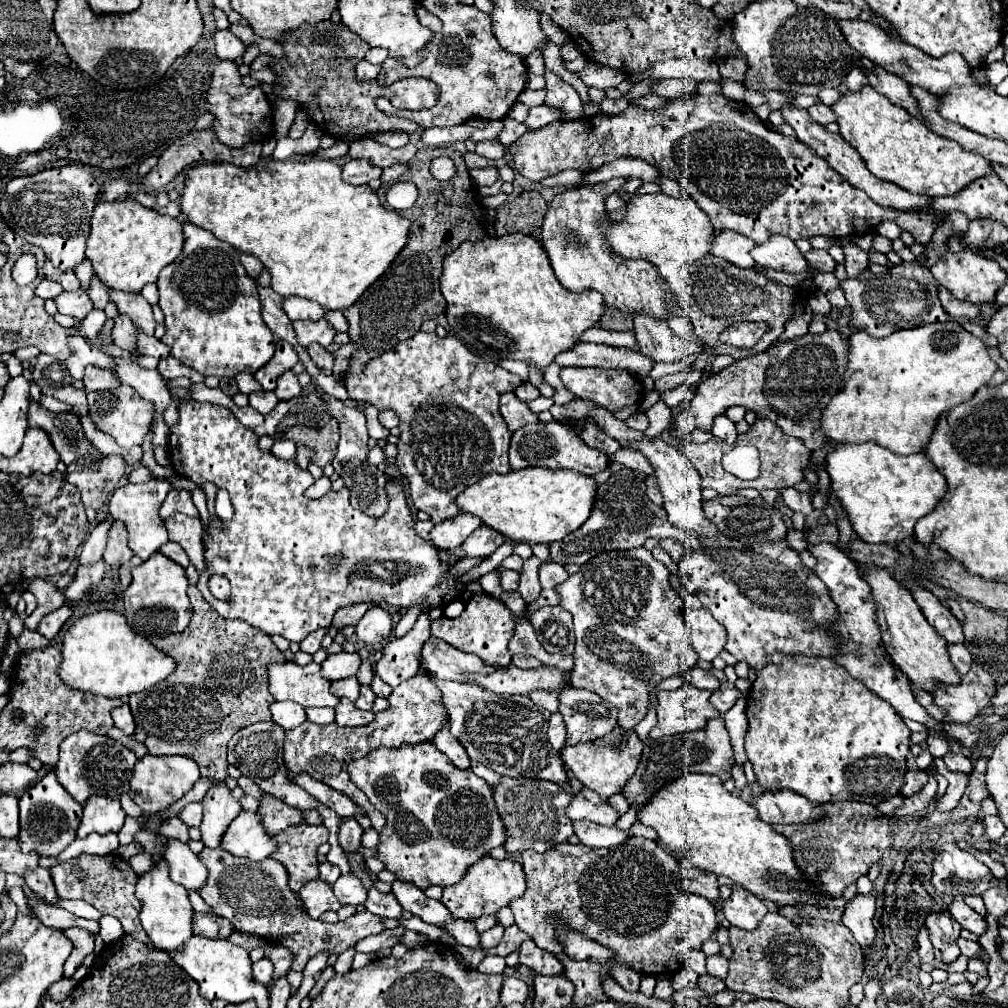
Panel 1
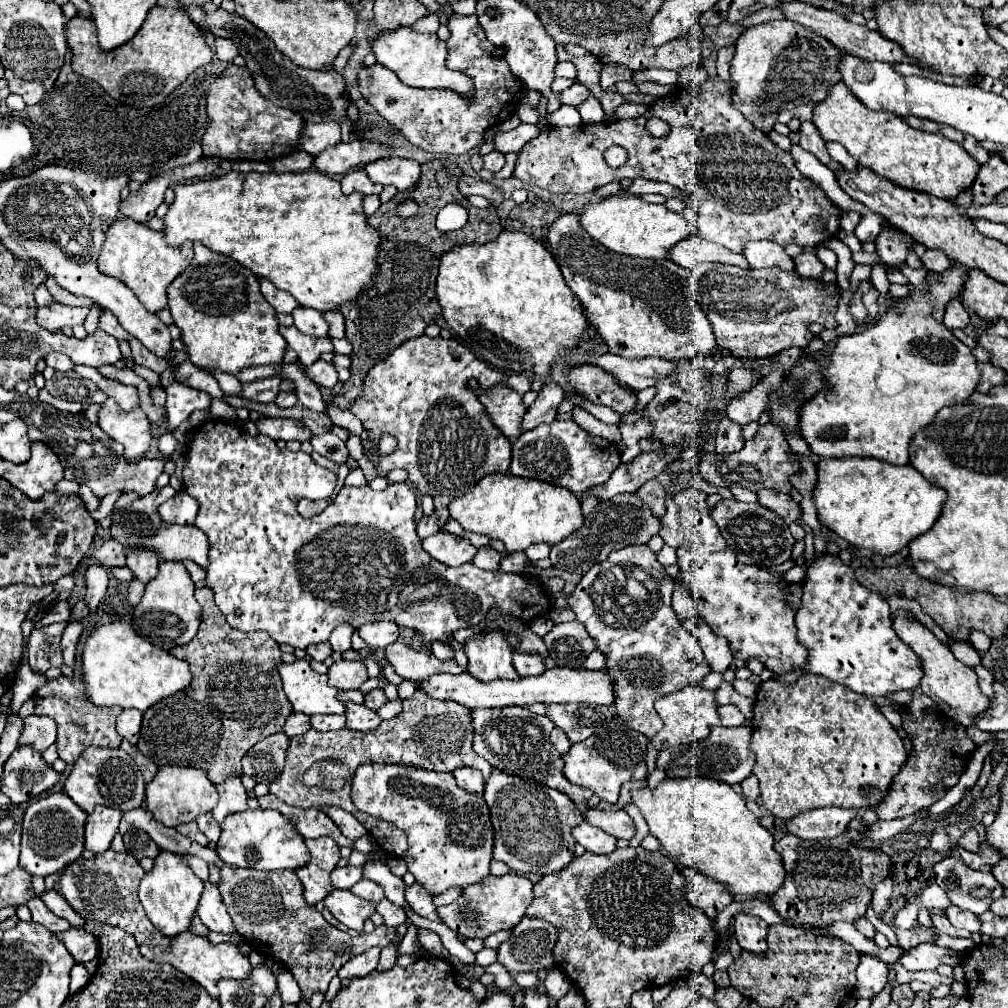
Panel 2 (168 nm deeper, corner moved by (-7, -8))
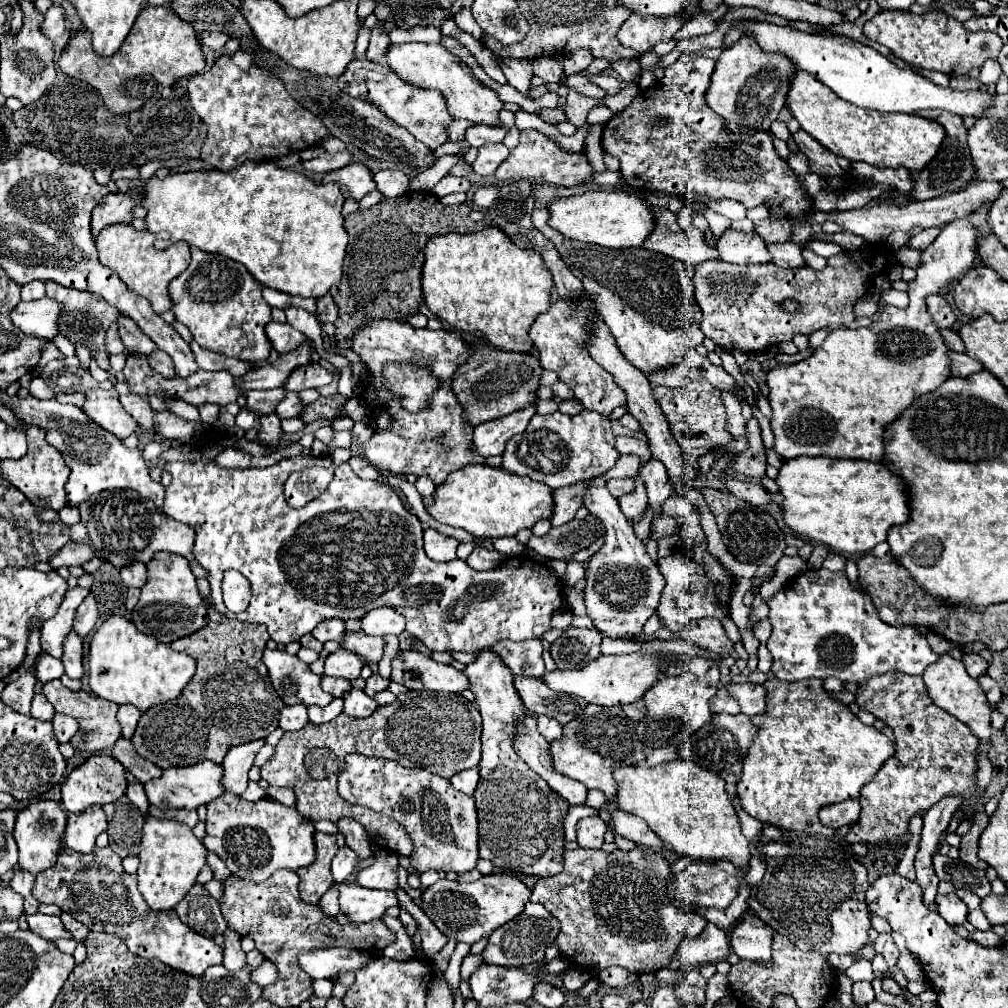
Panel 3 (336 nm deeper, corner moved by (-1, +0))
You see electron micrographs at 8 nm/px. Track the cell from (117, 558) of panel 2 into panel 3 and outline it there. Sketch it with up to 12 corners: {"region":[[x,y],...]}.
{"region":[[67,543],[49,559],[53,569],[61,565],[83,565],[95,557],[85,543]]}

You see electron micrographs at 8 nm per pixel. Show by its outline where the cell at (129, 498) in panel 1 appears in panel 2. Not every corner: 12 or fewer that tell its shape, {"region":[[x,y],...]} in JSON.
{"region":[[129,547],[127,567],[147,583],[157,575],[157,551]]}

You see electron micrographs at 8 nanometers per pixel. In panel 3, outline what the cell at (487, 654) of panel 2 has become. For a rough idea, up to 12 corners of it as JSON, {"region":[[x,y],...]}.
{"region":[[499,655],[463,673],[483,717],[479,857],[563,871],[569,805],[513,747],[525,707]]}

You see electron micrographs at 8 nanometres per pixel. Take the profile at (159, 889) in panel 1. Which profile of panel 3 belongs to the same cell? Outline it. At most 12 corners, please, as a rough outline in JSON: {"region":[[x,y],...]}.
{"region":[[147,817],[139,891],[173,909],[197,881],[207,849],[175,819]]}

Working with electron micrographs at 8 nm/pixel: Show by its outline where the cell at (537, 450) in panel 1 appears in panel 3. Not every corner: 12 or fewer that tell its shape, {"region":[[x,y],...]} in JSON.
{"region":[[537,413],[503,469],[557,489],[617,463],[607,417]]}

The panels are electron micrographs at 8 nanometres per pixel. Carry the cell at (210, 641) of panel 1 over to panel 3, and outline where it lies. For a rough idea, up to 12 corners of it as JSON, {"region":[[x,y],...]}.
{"region":[[209,609],[171,643],[197,661],[131,739],[161,769],[265,739],[285,707],[267,627]]}

